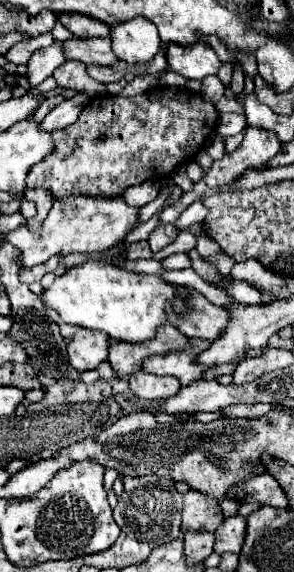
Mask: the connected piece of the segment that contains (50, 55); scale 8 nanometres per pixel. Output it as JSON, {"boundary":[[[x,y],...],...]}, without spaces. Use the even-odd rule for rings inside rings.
{"boundary":[[[54,42],[50,48],[40,48],[32,54],[32,58],[28,60],[28,72],[26,72],[26,80],[30,86],[38,86],[42,84],[48,76],[52,76],[52,72],[64,62],[66,58],[62,56],[62,46],[60,42]]]}

